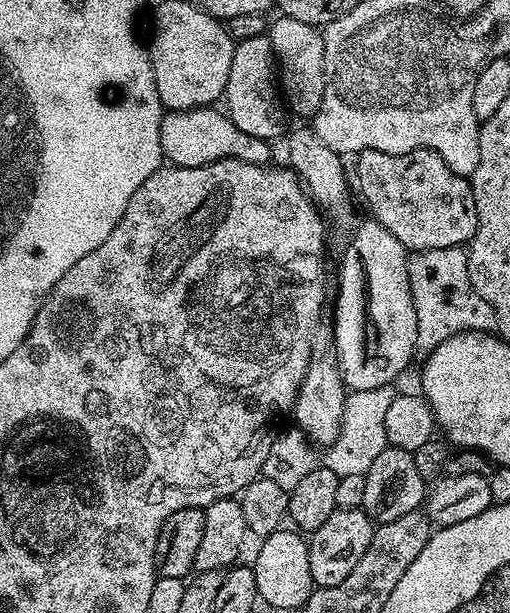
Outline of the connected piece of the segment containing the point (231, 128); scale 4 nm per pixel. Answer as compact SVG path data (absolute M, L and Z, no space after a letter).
M218 107L205 109L179 109L170 111L162 118L160 147L163 158L174 167L200 167L225 157L238 157L253 165L265 165L271 159L271 142L261 141L252 135L244 135L236 123Z

